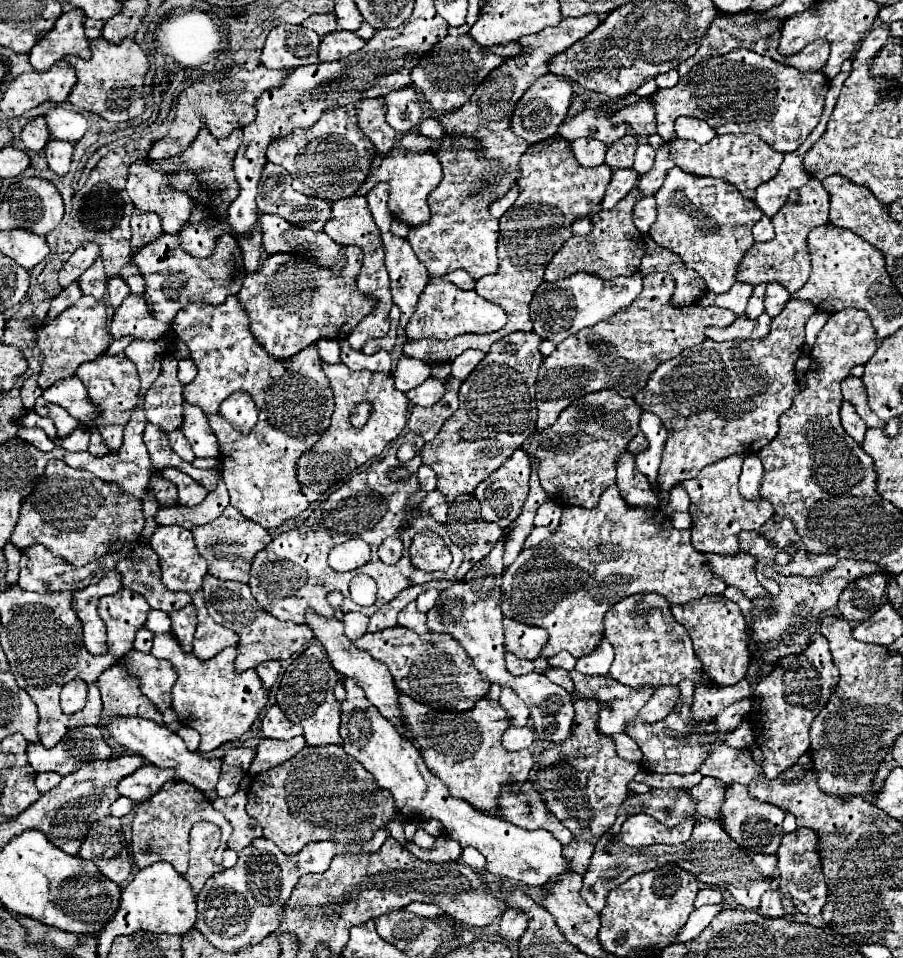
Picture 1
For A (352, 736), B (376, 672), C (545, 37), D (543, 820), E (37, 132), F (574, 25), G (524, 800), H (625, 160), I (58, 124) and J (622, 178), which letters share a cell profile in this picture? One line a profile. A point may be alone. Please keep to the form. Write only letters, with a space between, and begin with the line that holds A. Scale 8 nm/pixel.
A
B
C F
D G
E
H
I
J

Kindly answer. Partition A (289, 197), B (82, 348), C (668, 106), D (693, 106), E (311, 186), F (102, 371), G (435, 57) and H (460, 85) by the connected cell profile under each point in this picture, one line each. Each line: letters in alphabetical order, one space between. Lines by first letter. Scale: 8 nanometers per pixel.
A
B
C D
E
F
G H

